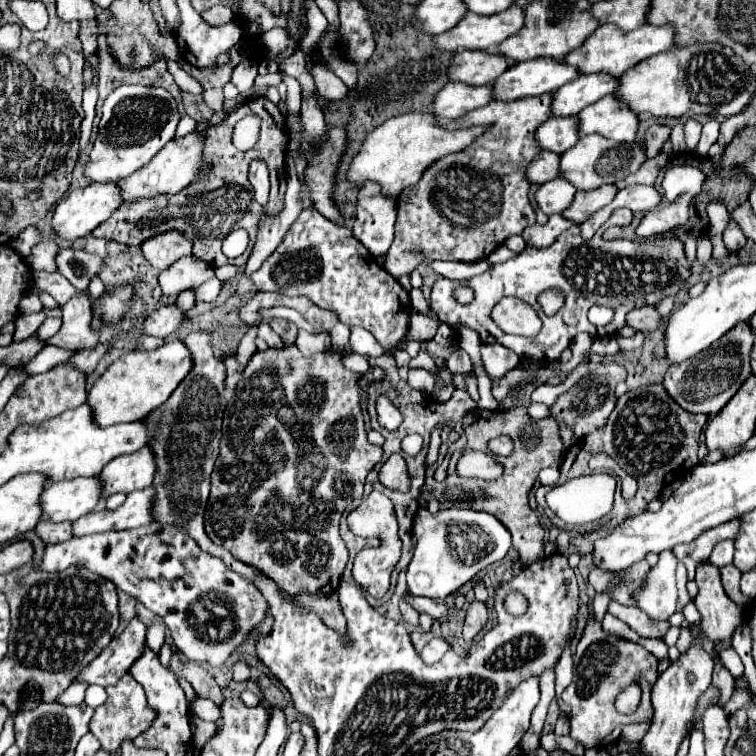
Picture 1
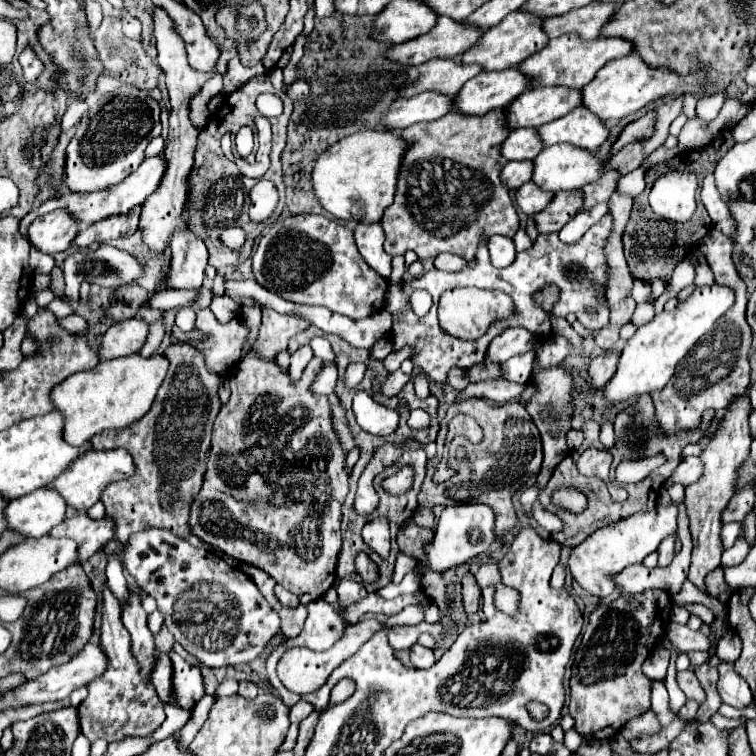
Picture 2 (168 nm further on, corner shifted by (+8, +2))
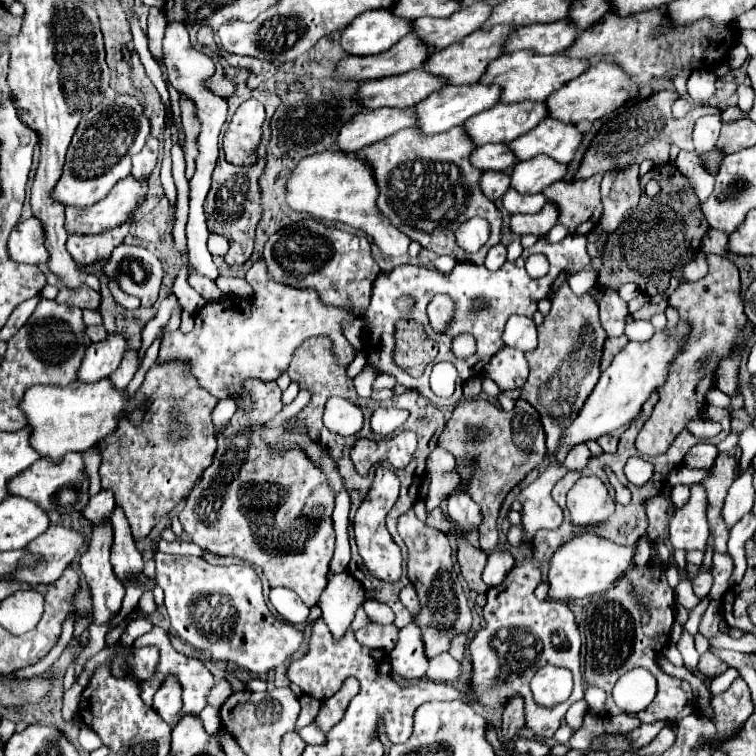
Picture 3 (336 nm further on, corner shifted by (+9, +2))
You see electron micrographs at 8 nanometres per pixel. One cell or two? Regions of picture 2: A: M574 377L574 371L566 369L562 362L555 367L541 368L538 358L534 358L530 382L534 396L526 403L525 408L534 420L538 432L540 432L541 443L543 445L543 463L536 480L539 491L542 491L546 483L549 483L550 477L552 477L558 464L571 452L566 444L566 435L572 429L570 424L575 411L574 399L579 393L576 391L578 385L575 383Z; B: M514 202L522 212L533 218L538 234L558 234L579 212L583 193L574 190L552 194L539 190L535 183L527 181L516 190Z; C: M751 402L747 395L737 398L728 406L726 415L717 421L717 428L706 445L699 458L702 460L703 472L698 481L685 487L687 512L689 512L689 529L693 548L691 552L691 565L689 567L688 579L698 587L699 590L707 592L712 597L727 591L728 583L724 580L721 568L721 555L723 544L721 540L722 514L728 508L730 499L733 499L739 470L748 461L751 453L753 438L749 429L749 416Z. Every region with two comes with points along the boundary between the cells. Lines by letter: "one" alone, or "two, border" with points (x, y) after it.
A: one
B: two, border (554, 194), (544, 208), (531, 216)
C: two, border (720, 566), (715, 567), (703, 579), (702, 584), (706, 591)

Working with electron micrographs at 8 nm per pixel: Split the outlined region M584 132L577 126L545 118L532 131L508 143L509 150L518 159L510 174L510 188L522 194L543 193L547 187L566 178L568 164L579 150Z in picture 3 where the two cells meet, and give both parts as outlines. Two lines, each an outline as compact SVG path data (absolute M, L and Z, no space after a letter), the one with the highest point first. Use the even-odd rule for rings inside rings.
M545 118L532 131L510 141L508 147L522 162L536 155L548 155L559 163L569 164L583 139L584 132L577 126Z
M536 155L525 162L518 161L512 170L510 188L522 194L536 194L566 178L568 164L559 163L548 155Z

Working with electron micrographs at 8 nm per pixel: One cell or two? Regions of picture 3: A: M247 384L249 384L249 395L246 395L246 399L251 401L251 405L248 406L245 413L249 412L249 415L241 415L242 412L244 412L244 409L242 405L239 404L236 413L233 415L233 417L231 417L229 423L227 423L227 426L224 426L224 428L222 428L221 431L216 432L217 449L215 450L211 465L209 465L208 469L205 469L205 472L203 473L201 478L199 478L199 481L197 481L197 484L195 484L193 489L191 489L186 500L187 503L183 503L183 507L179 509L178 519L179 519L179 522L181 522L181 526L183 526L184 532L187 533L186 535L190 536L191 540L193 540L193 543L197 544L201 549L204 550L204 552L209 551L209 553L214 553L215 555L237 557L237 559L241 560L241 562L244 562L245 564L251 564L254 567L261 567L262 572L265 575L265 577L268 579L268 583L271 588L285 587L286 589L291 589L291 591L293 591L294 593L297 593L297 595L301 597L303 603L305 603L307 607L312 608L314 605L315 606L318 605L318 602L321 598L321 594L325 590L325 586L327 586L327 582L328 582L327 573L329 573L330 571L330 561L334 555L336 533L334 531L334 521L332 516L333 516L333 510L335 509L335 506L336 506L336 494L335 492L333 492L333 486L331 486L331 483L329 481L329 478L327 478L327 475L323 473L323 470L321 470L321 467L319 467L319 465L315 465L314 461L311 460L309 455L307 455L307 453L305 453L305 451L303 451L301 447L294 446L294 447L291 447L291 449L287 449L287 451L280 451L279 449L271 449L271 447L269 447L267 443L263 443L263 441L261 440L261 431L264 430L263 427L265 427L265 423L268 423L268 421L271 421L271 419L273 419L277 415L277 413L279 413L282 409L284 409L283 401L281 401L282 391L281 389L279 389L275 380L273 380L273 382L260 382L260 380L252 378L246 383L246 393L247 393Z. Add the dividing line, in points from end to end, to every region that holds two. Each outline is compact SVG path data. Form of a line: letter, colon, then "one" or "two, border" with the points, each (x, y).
A: one

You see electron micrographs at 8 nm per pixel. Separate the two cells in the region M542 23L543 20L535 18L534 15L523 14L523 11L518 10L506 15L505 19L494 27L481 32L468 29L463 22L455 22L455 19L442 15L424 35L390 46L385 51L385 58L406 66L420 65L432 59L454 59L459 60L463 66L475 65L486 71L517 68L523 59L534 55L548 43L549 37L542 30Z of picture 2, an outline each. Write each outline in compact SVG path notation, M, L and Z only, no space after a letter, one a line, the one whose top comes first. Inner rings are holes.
M514 11L506 15L500 23L494 27L487 28L479 36L479 40L467 48L459 58L463 66L475 65L481 70L502 71L510 68L517 68L523 59L534 55L540 48L546 46L549 37L542 30L543 20L535 18L534 15L523 14L523 11Z
M442 15L424 35L390 46L385 51L385 58L406 66L420 65L432 59L459 60L482 34L479 30L468 29L461 21L455 22Z

